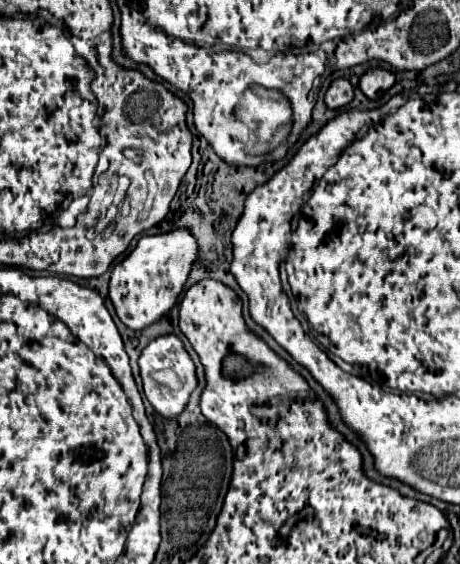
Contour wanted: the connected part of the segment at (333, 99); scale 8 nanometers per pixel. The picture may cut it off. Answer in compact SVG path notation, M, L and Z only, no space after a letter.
M334 80L326 92L326 106L330 110L336 110L336 108L342 108L342 106L348 106L354 98L354 90L350 86L348 80Z

